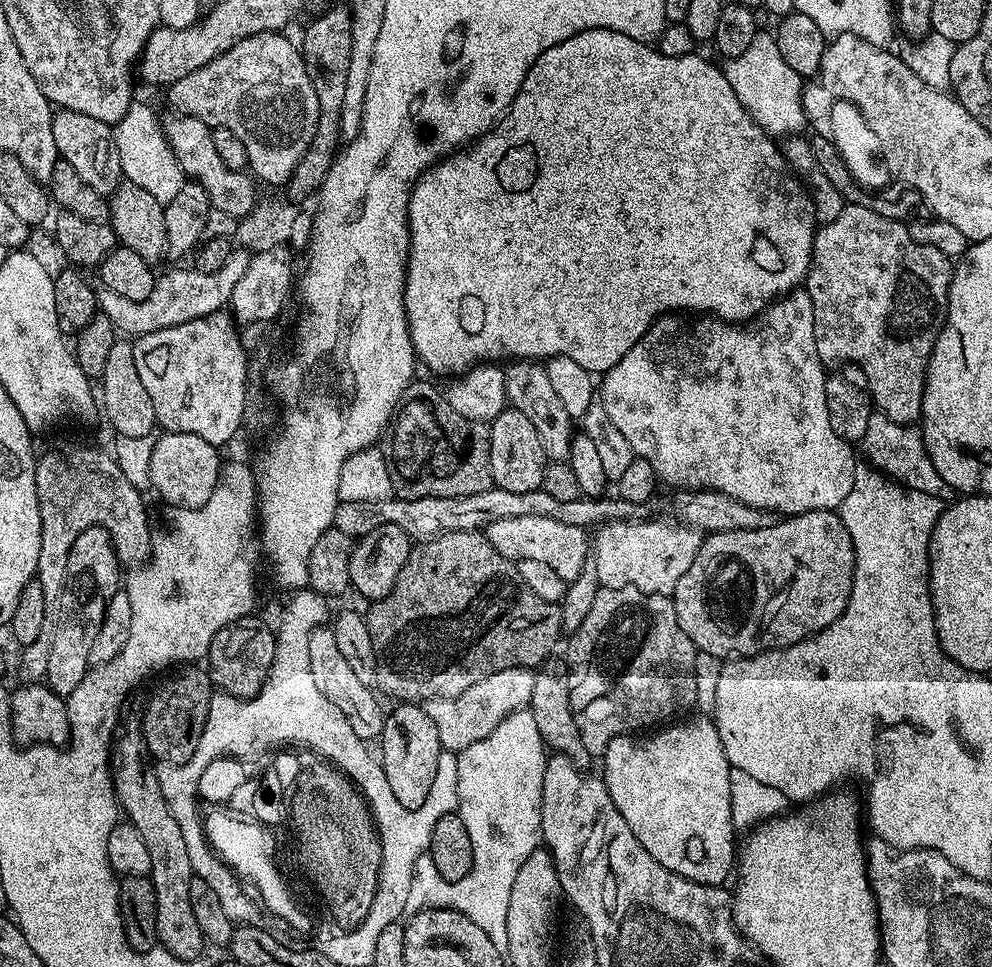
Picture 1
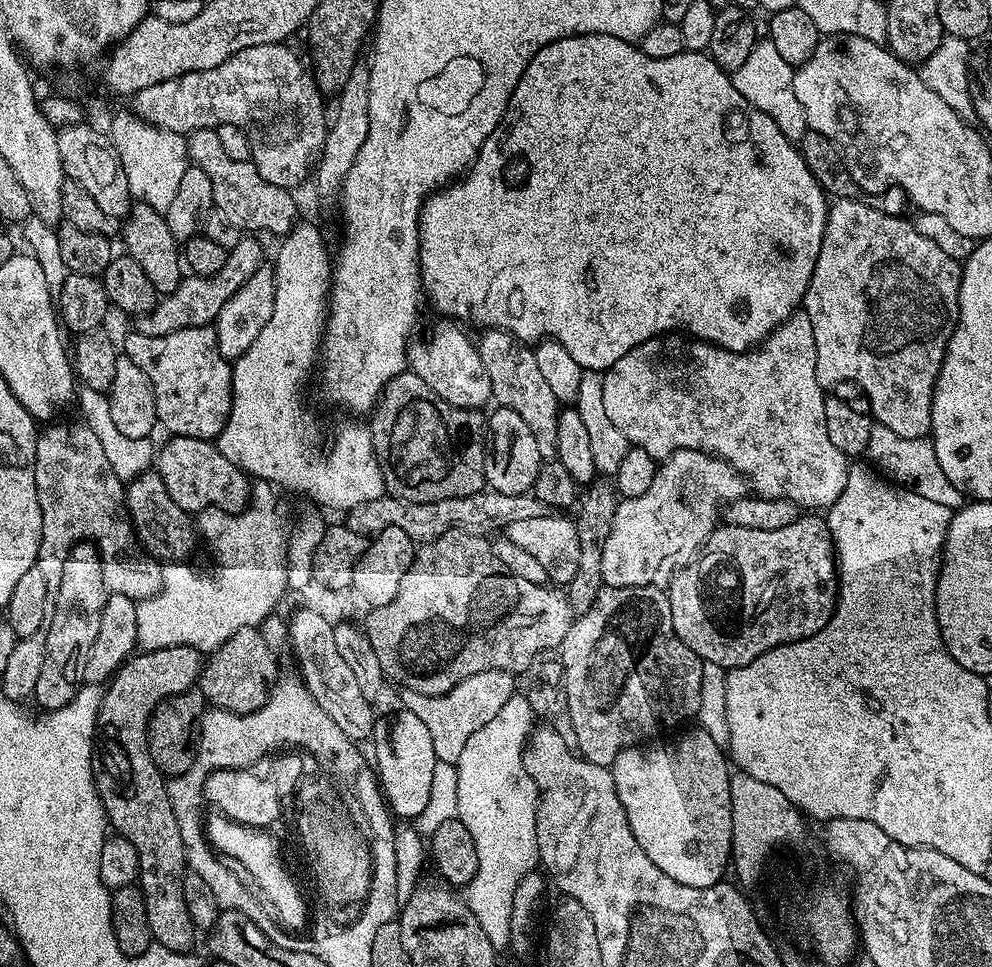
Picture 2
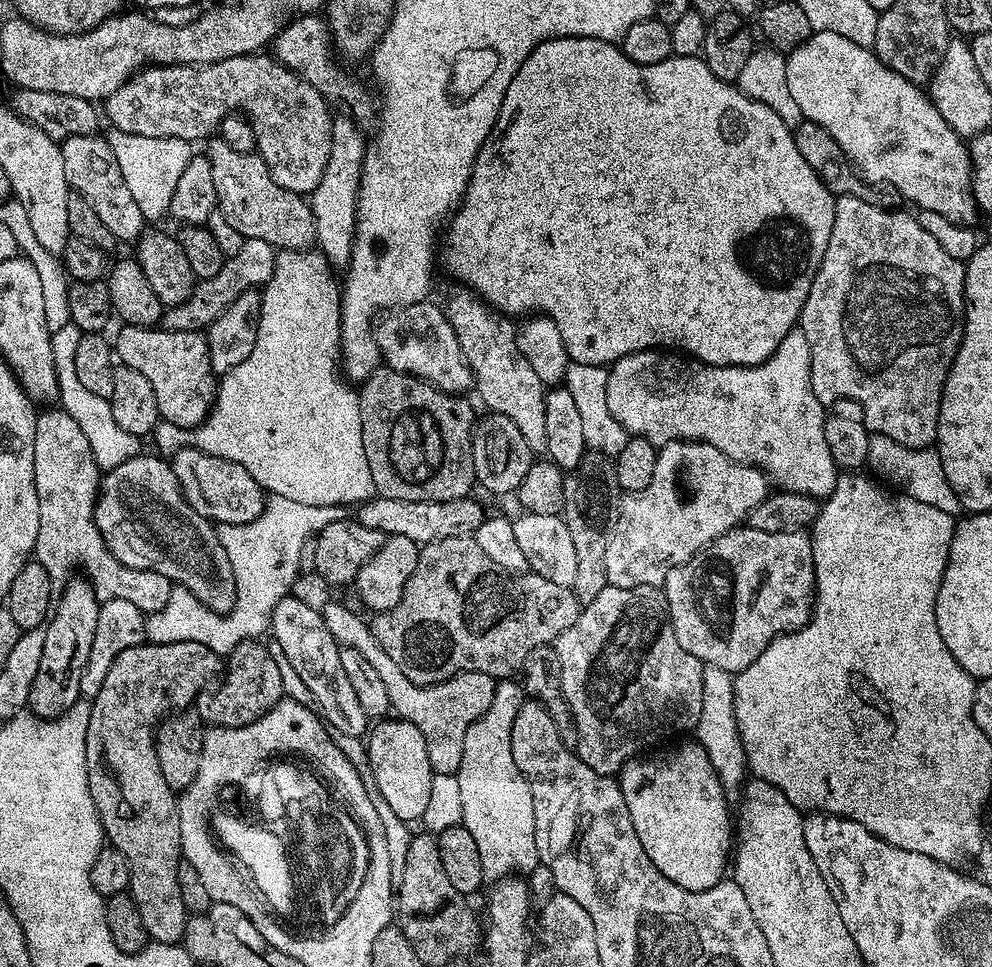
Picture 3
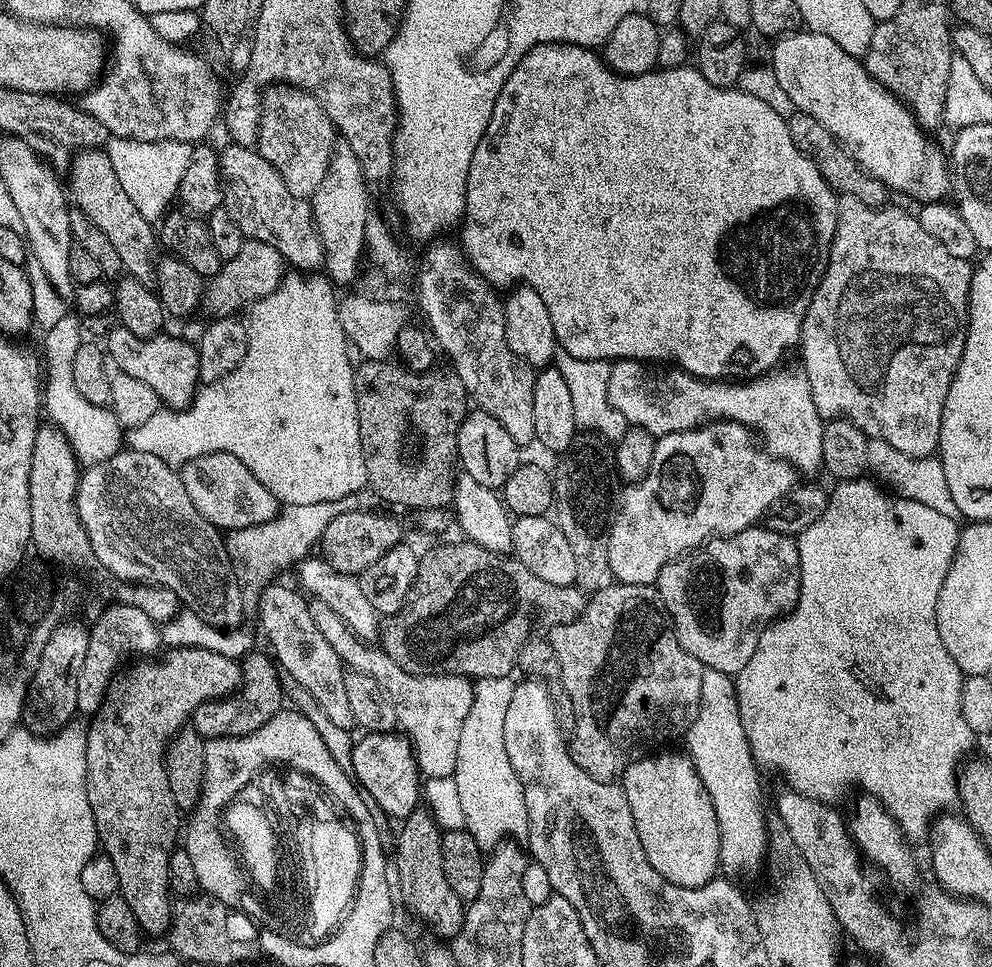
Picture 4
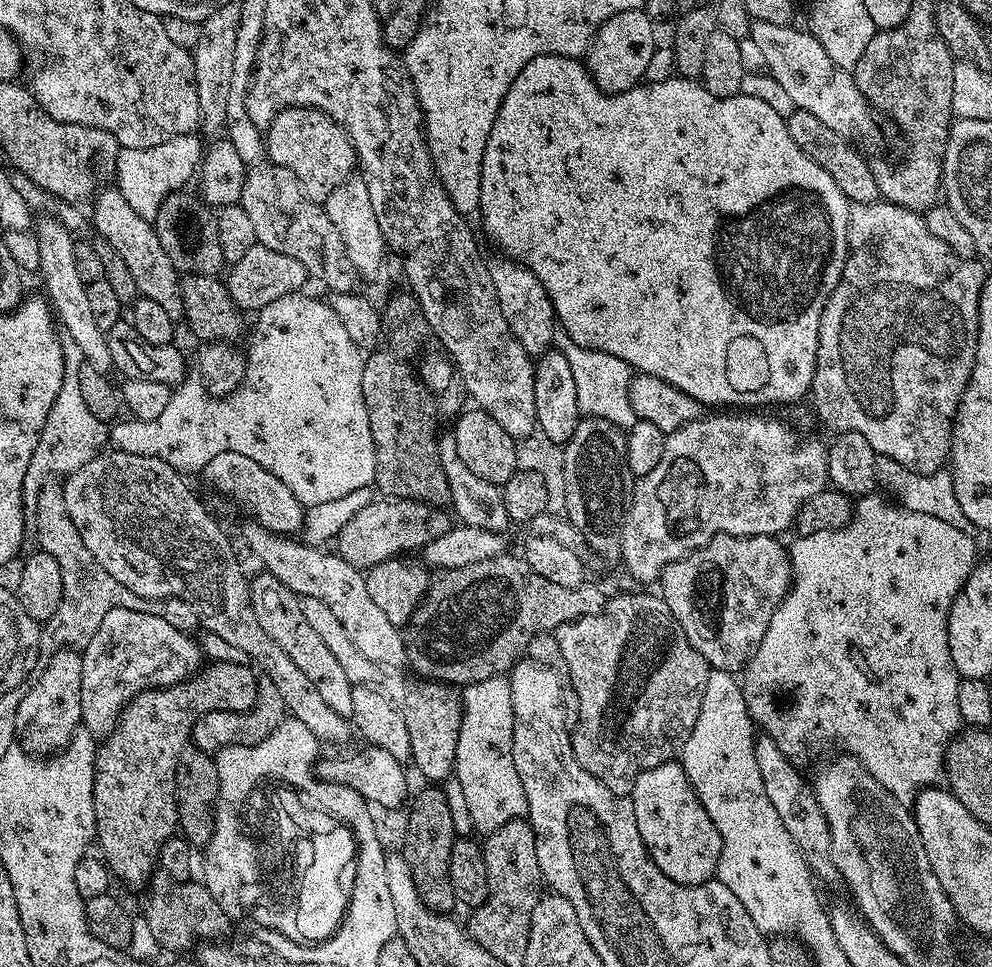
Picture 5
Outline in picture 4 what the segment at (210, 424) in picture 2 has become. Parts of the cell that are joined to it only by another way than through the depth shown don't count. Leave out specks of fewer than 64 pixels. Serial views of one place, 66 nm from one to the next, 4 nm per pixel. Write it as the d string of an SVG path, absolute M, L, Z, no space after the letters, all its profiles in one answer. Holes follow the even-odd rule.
M116 326L106 337L106 352L119 371L130 374L130 378L146 382L146 386L158 394L161 405L179 410L192 403L196 389L201 387L200 367L196 344L187 344L176 336L168 335L161 334L143 340L138 338L138 334L130 334L130 330Z

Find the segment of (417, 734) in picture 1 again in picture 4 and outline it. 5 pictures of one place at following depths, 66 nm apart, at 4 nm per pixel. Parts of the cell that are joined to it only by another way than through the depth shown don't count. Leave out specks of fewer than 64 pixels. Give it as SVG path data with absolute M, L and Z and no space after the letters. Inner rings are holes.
M395 731L364 732L361 737L352 748L351 775L356 784L370 797L371 803L385 817L403 822L422 804L422 777L412 744L407 736L397 734Z

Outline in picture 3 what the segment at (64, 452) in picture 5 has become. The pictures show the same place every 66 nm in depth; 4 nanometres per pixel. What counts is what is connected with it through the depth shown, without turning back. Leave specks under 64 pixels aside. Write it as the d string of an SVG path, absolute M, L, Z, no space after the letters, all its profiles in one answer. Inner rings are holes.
M70 323L62 330L52 334L52 353L54 354L54 370L58 378L58 404L68 417L80 424L82 434L86 434L86 442L90 442L92 456L101 469L117 468L130 458L141 455L141 437L126 434L118 422L114 422L112 405L107 400L98 398L98 394L90 394L82 382L78 382L78 374L74 371L74 354L78 351L78 342L82 333L80 327Z

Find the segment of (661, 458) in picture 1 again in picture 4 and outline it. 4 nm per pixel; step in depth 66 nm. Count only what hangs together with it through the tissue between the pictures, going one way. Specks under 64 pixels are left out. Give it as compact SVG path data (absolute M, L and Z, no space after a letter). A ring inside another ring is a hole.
M618 360L612 364L608 403L628 420L631 427L646 430L657 438L732 421L751 428L762 441L764 451L785 460L797 473L819 473L824 466L822 434L825 421L818 414L818 406L814 406L814 394L810 394L810 382L803 371L780 371L765 372L763 376L743 382L717 382L691 376L675 366Z

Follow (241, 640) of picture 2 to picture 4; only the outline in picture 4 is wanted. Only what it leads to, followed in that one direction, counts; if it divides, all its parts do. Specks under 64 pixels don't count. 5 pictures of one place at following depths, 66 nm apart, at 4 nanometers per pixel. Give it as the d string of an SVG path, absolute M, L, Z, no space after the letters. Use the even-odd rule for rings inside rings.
M259 650L243 657L240 665L242 682L239 692L224 696L221 700L202 702L202 706L194 710L190 726L198 735L204 737L205 740L213 740L254 734L254 730L266 726L266 722L270 722L274 714L281 712L285 707L284 688L280 685L282 672L268 656L267 658Z

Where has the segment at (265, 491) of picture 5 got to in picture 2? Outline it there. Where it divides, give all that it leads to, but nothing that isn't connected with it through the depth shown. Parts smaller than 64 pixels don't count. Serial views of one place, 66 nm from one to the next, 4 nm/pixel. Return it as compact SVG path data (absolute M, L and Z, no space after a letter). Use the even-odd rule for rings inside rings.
M172 436L159 445L154 457L154 470L166 482L170 498L189 514L199 514L205 508L221 508L224 512L242 512L248 507L252 494L249 477L234 462L220 453L210 440L199 440L189 436Z

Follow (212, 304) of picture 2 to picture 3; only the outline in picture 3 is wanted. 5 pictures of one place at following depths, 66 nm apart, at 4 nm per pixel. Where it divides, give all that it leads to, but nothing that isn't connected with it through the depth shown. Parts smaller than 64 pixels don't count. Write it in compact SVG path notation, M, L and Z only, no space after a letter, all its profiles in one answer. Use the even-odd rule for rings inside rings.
M244 240L236 253L225 259L222 270L214 274L214 278L197 283L190 298L182 302L177 308L169 308L162 317L162 328L166 332L199 332L207 330L217 318L243 292L263 289L264 285L274 274L277 249L270 246L270 242L261 240Z

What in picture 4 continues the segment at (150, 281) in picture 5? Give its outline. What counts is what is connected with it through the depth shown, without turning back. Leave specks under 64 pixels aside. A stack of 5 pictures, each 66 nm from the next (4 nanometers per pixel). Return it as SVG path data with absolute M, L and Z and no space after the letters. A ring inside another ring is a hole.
M85 148L77 152L66 175L68 175L66 188L75 207L84 212L86 218L90 218L90 222L94 222L98 230L102 230L102 234L106 234L106 239L110 241L110 246L114 246L118 258L122 258L124 272L133 276L135 280L151 281L156 274L158 259L157 229L153 221L142 218L142 214L138 214L134 202L130 202L126 190L122 190L122 185L118 182L118 174L114 174L114 166L110 166L107 151Z

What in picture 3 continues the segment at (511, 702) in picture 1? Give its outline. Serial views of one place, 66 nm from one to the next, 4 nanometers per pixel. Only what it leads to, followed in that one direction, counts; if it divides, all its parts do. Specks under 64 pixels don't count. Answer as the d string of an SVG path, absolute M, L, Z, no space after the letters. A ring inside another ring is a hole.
M329 602L323 608L326 630L333 635L340 648L353 648L374 666L378 678L386 686L386 694L390 694L391 711L401 720L409 720L424 739L428 761L435 775L455 776L462 762L462 746L466 730L490 706L496 693L497 681L481 672L460 672L454 678L443 680L437 684L415 684L394 666L390 654L382 650L376 642L369 621L363 620L342 604Z

